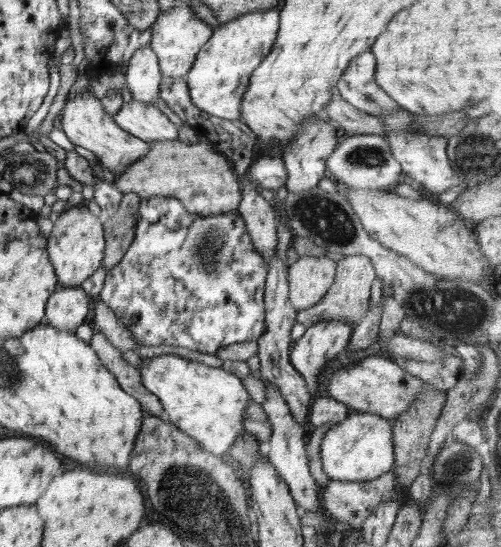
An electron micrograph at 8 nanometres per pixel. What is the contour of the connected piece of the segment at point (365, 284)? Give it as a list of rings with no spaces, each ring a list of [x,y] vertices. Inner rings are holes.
[[[349,255],[336,262],[335,283],[327,294],[315,306],[296,312],[296,322],[305,326],[327,320],[343,320],[354,327],[365,317],[368,312],[367,300],[371,300],[371,288],[376,279],[376,272],[369,257],[363,255]]]

